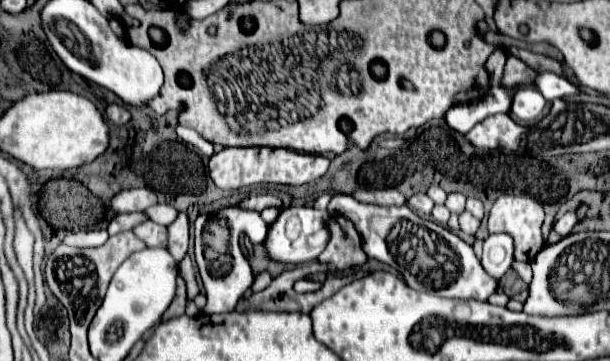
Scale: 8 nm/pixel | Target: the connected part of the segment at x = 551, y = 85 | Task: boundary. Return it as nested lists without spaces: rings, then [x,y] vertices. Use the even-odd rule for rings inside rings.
[[[538,71],[534,77],[534,87],[546,97],[546,101],[554,99],[566,99],[578,95],[578,87],[572,85],[568,79],[552,73],[552,71]]]

